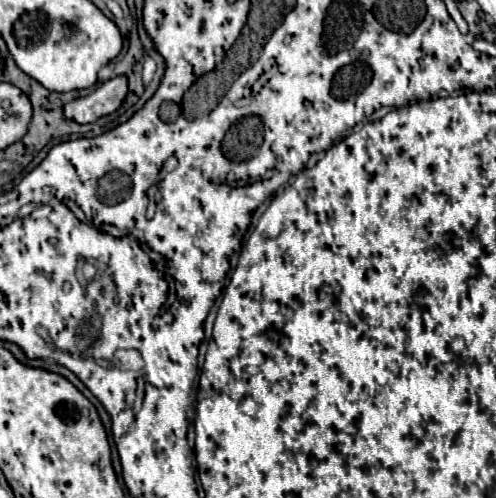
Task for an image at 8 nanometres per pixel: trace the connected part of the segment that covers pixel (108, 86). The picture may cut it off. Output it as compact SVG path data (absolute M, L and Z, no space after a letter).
M116 76L116 78L100 84L88 96L80 96L80 98L74 98L72 102L68 102L64 106L64 116L78 124L90 124L90 122L118 110L122 100L126 98L126 92L128 92L126 76Z

